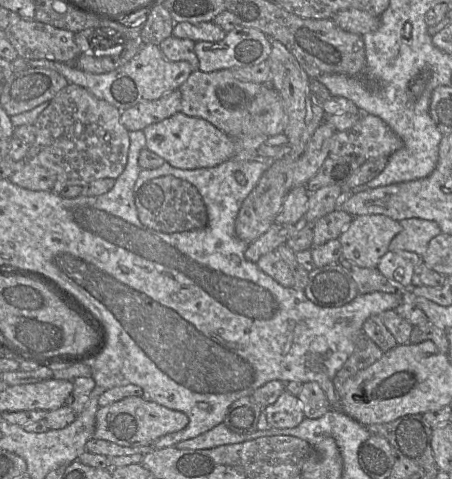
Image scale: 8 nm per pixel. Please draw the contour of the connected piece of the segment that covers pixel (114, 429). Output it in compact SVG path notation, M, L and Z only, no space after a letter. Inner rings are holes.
M130 396L98 408L93 437L107 440L120 446L146 446L166 434L184 429L188 422L188 416L181 411L146 401L142 397Z

